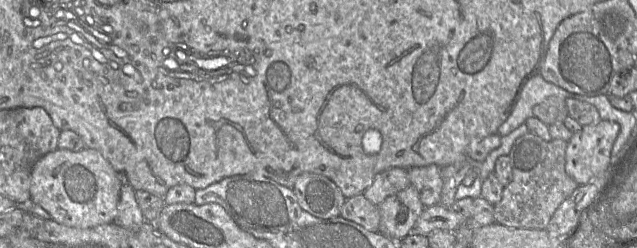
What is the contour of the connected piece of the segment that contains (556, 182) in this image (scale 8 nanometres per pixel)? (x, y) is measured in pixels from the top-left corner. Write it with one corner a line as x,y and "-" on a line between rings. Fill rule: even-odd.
528,131
518,137
509,152
512,181
503,187
502,199
494,205
495,223
510,228
544,230
560,204
578,184
565,171
567,142
562,139
545,141

